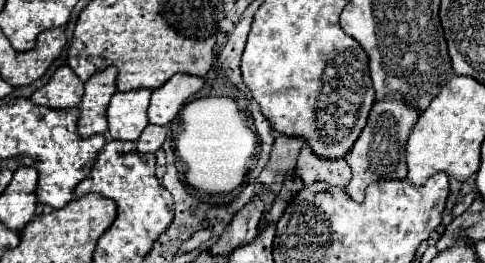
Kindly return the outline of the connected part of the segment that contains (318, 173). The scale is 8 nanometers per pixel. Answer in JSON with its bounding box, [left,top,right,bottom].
[296,146,352,188]

